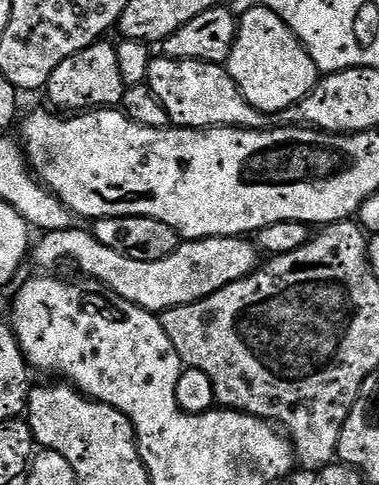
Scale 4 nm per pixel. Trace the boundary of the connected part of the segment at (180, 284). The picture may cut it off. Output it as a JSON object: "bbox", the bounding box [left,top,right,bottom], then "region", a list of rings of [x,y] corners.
{"bbox":[31,226,258,314],"region":[[[73,226],[66,230],[43,233],[31,249],[31,259],[36,259],[37,269],[52,274],[55,268],[77,268],[84,278],[99,280],[126,302],[157,314],[174,306],[186,306],[230,286],[230,282],[246,278],[258,267],[258,248],[251,239],[238,236],[211,236],[205,240],[190,240],[175,248],[172,255],[158,262],[138,262],[102,246],[91,231],[79,232]]]}

